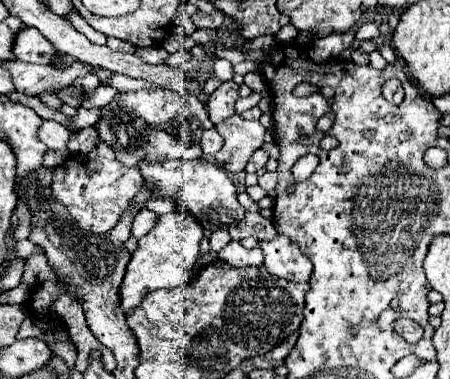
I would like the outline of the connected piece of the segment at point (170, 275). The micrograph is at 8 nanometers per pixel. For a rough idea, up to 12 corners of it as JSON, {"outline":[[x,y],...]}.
{"outline":[[180,211],[138,241],[120,309],[186,285],[204,229]]}

